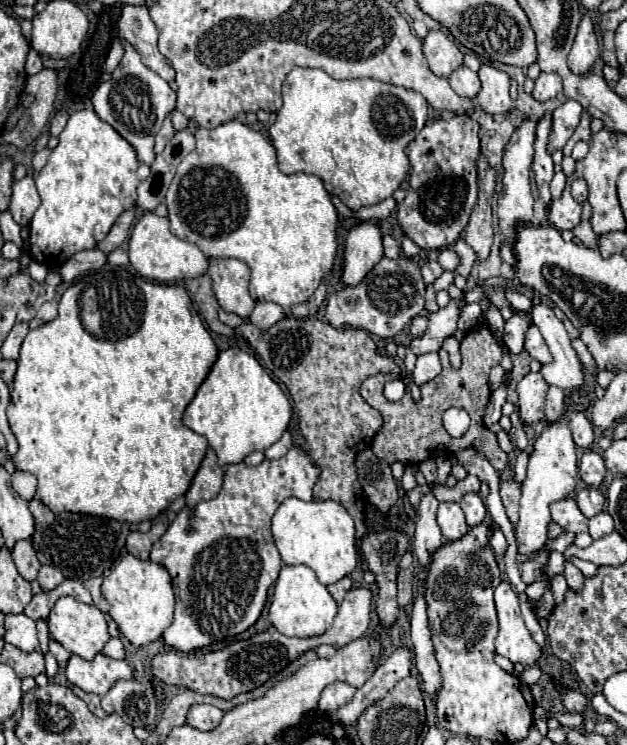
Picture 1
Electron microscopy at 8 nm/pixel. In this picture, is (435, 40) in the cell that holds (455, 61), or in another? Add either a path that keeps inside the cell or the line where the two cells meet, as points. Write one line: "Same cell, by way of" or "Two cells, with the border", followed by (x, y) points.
Same cell, by way of (446, 47)

